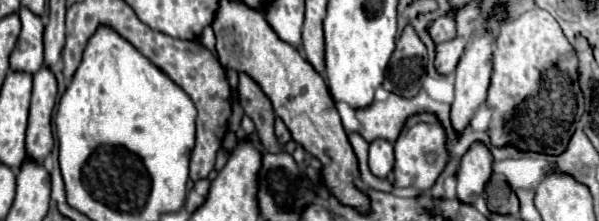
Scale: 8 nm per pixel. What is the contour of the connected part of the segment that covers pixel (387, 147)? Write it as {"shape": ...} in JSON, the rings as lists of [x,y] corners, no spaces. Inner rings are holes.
{"shape":[[[373,140],[369,144],[369,168],[375,176],[385,178],[393,170],[393,144],[387,140]]]}

